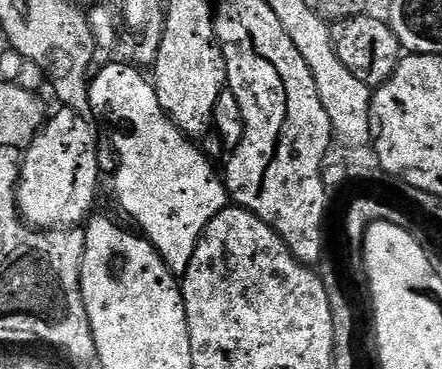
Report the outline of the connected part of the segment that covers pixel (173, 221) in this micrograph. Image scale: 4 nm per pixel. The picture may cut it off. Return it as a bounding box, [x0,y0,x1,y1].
[87,64,229,275]

